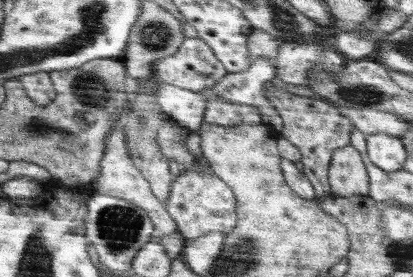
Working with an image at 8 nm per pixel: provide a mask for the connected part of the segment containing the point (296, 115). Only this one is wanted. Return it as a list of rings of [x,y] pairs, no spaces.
[[[270,80],[266,81],[263,87],[268,89],[268,99],[282,118],[283,128],[280,131],[282,137],[294,144],[301,152],[304,175],[307,175],[314,185],[315,197],[318,200],[324,200],[326,195],[331,196],[331,186],[329,185],[331,157],[334,151],[350,145],[350,133],[356,129],[356,126],[336,107],[329,106],[326,100],[292,94],[286,88],[272,86]]]

